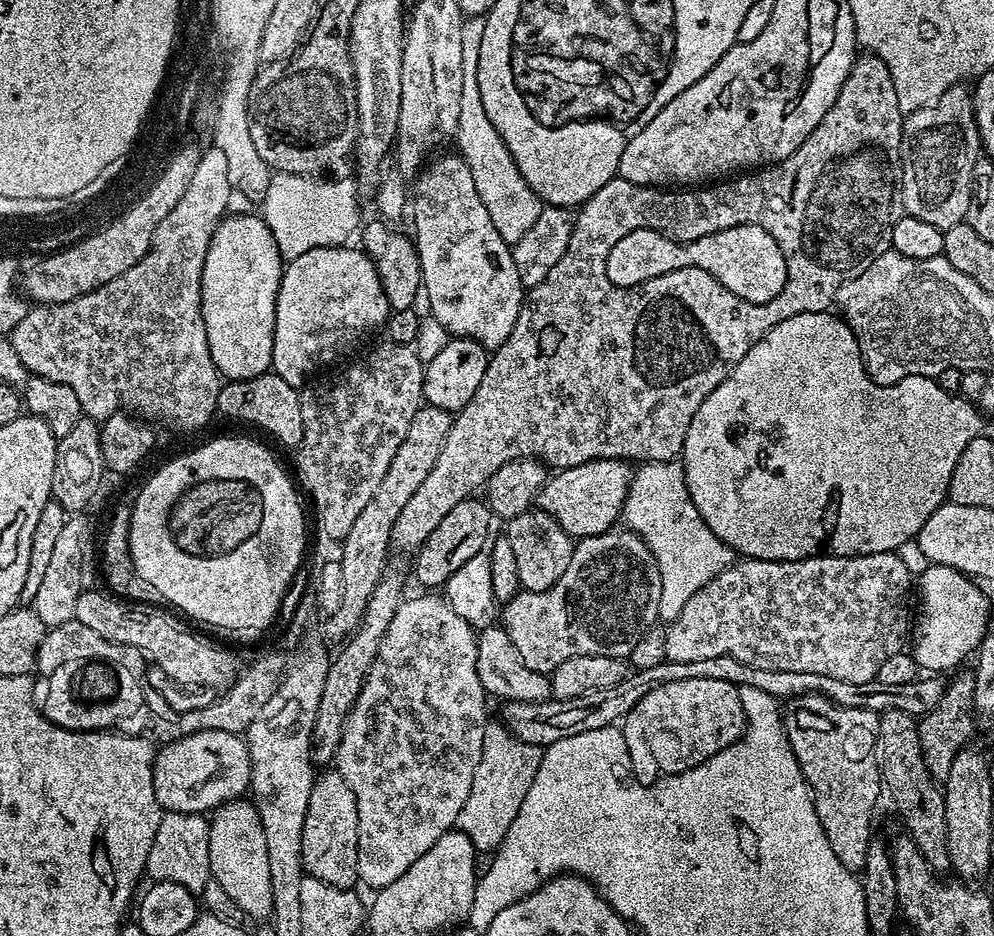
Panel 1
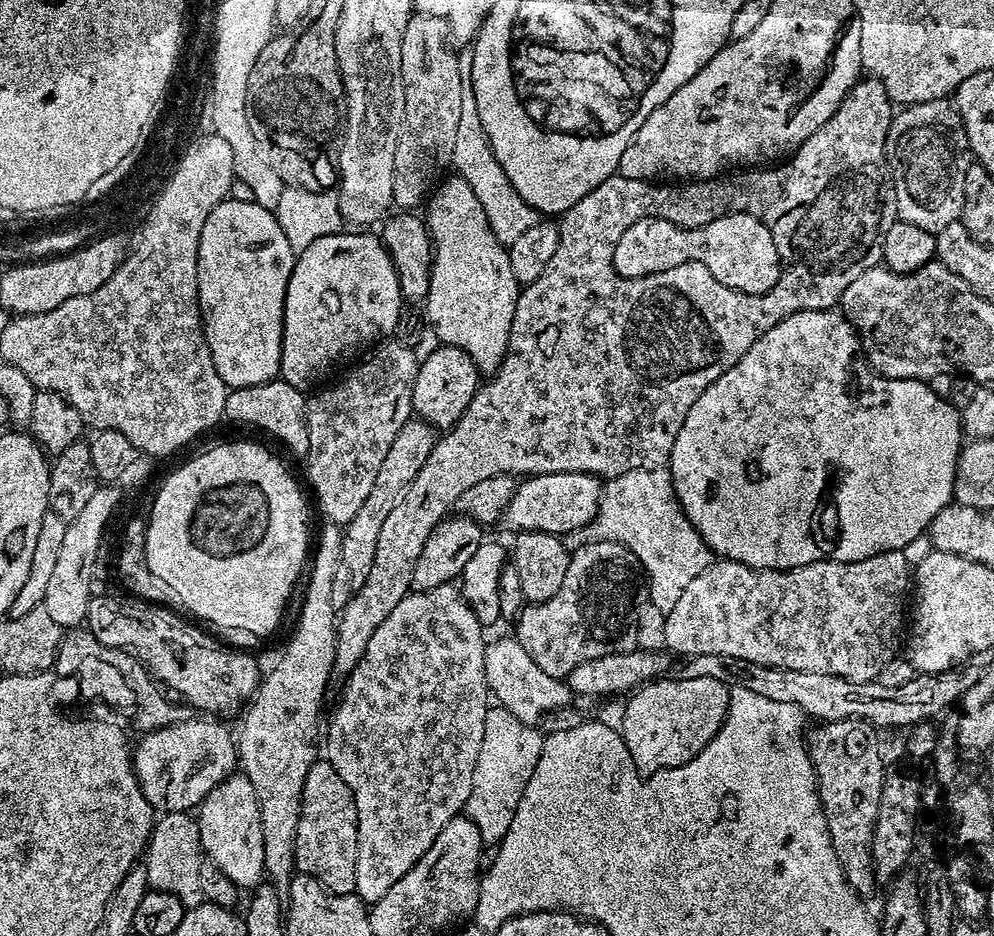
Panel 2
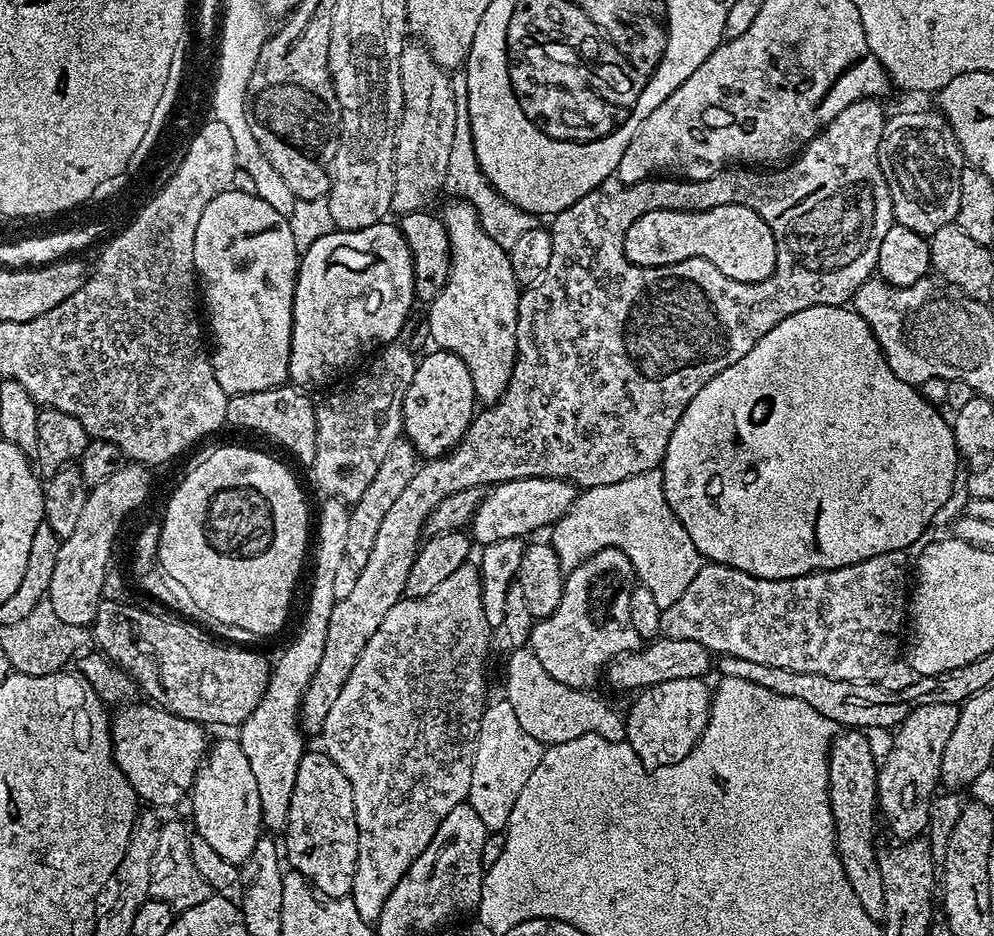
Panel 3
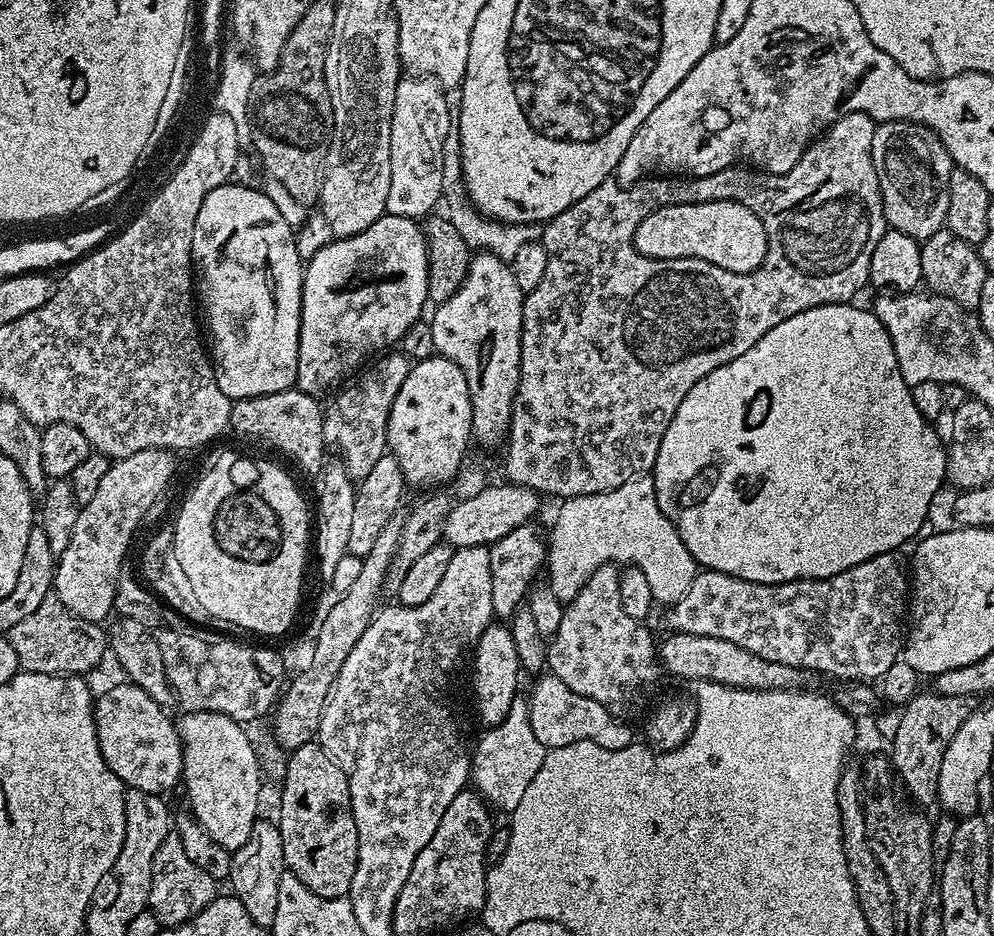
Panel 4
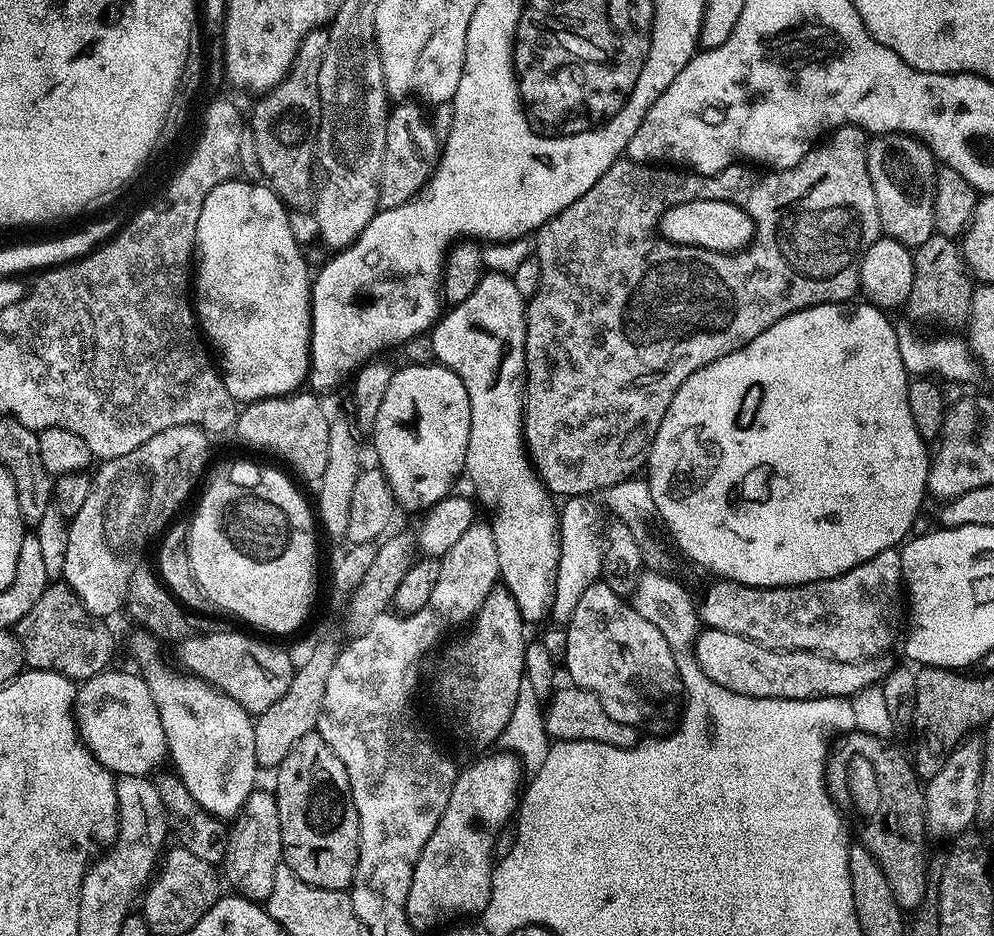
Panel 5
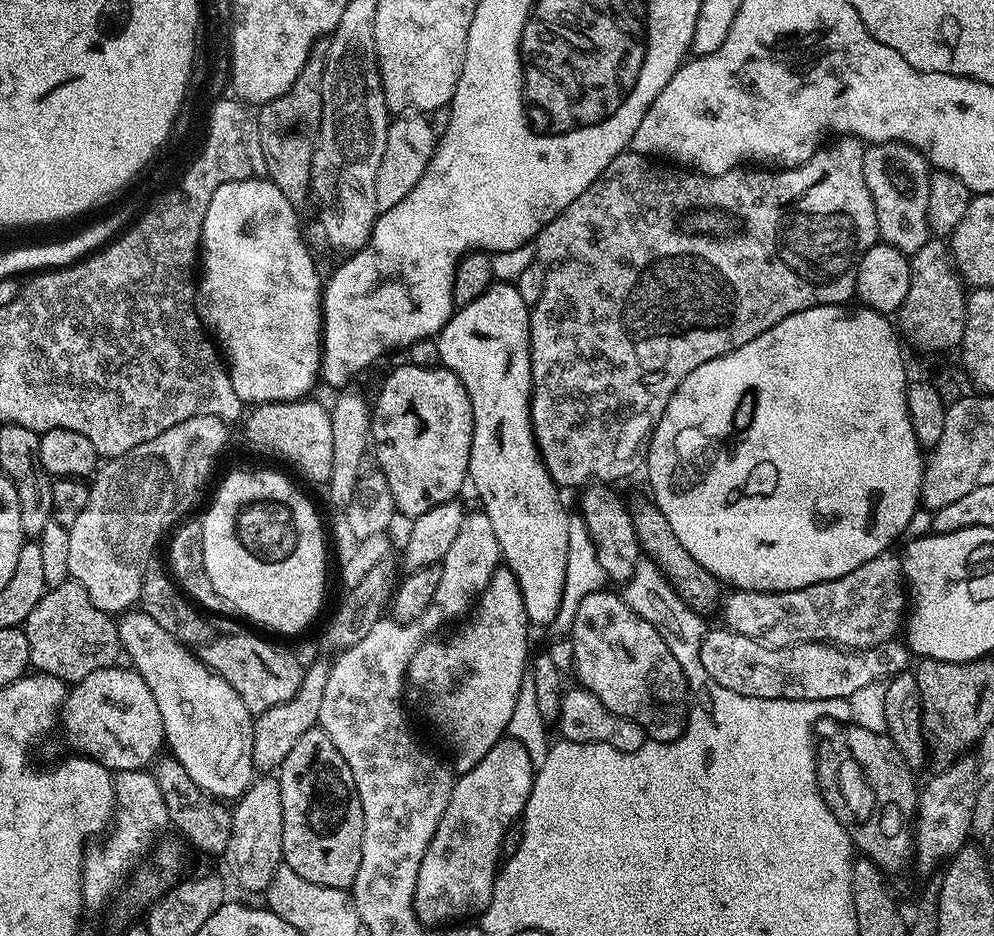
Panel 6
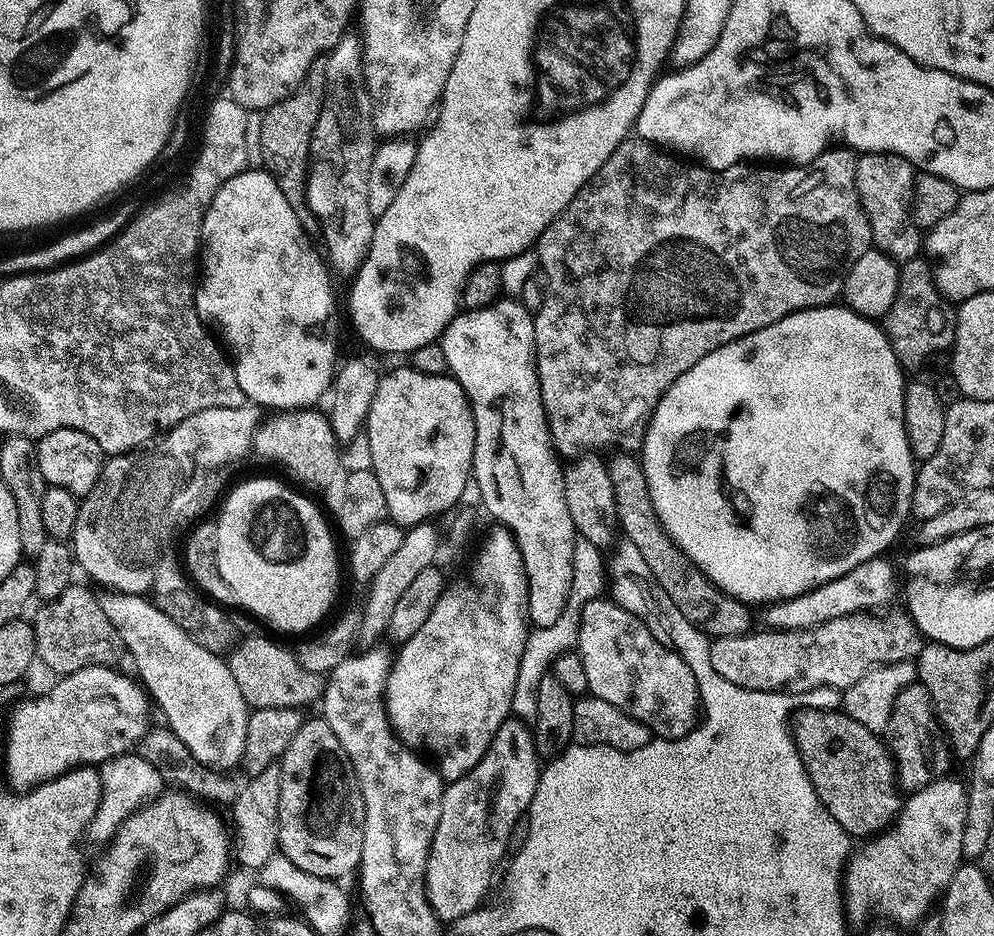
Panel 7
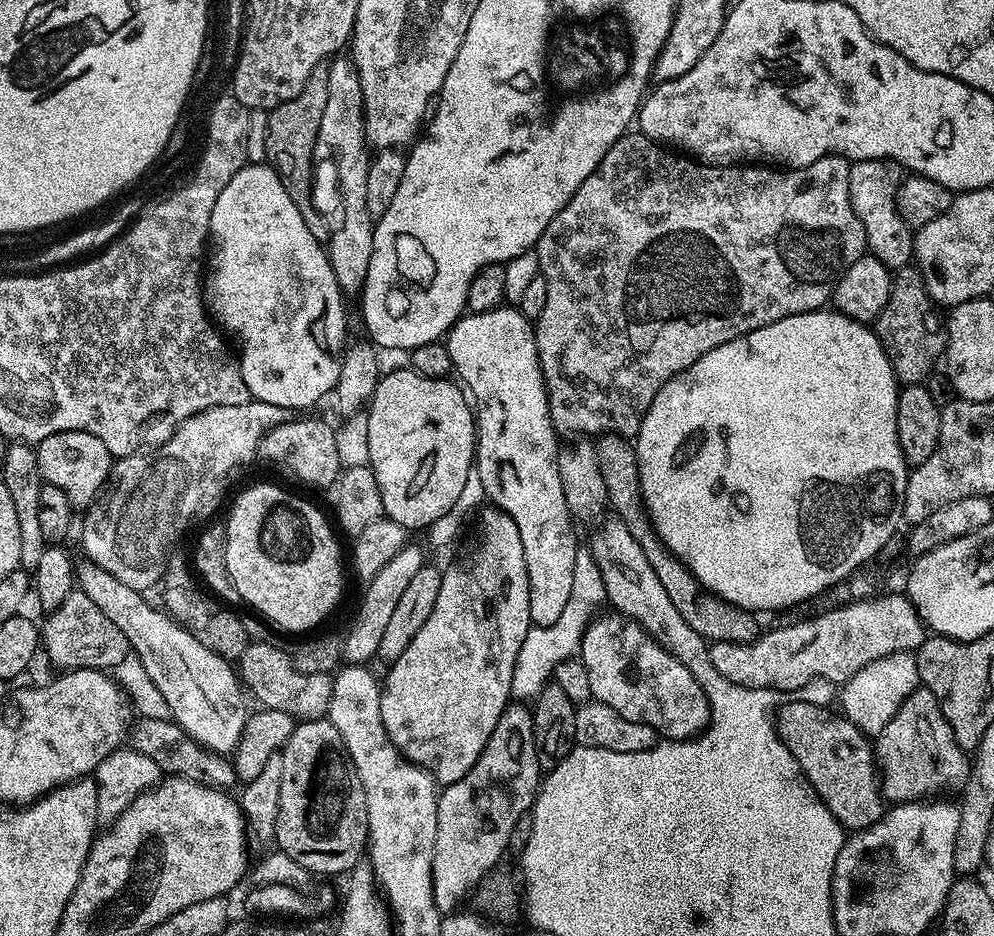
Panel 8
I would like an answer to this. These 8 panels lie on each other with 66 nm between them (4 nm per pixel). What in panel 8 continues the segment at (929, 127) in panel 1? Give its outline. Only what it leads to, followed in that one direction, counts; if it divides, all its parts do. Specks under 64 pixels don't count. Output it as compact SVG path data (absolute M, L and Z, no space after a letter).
M858 160L850 170L850 202L854 206L854 214L858 214L866 230L867 251L890 270L907 268L914 260L914 232L896 205L896 189L901 179L901 169L891 160Z

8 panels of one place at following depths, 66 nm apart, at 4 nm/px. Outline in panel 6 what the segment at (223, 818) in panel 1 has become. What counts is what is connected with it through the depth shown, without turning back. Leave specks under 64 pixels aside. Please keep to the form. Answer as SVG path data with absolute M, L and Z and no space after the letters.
M129 610L119 617L118 627L123 655L132 659L131 667L139 672L146 686L150 686L150 694L154 694L154 702L158 702L164 739L171 755L182 762L186 774L205 797L216 802L239 800L254 779L254 716L246 702L147 613Z

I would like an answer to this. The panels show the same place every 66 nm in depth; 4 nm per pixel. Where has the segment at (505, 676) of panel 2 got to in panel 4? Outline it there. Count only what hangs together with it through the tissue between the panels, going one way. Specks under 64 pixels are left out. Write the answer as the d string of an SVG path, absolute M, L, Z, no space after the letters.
M544 674L526 696L530 730L534 730L534 738L542 742L545 750L558 746L570 746L570 742L594 742L598 746L606 746L606 750L622 750L634 743L632 728L627 719L610 714L602 702L594 702L594 698L586 698L582 694L574 694L566 682L562 682L551 674Z

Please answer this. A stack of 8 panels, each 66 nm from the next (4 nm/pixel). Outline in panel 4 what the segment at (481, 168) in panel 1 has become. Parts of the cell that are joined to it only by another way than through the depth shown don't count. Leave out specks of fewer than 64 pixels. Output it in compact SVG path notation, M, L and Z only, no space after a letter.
M449 134L446 138L446 146L442 154L442 190L444 194L436 203L435 211L442 218L446 218L446 222L450 222L450 226L454 226L454 230L458 230L458 234L462 234L469 249L475 250L477 253L489 252L499 260L511 262L514 254L518 254L518 250L522 250L522 246L528 246L535 240L543 241L544 224L501 224L500 221L491 219L478 211L476 205L469 200L468 194L464 190L460 166L460 138L456 134Z

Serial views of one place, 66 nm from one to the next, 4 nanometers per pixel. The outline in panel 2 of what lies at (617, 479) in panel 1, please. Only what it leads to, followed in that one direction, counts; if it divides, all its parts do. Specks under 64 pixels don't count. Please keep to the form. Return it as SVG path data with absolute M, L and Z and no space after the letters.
M563 472L562 474L542 474L521 479L516 485L516 493L504 507L502 524L512 534L518 532L549 532L563 537L564 532L587 529L596 517L600 505L601 477L585 472Z

